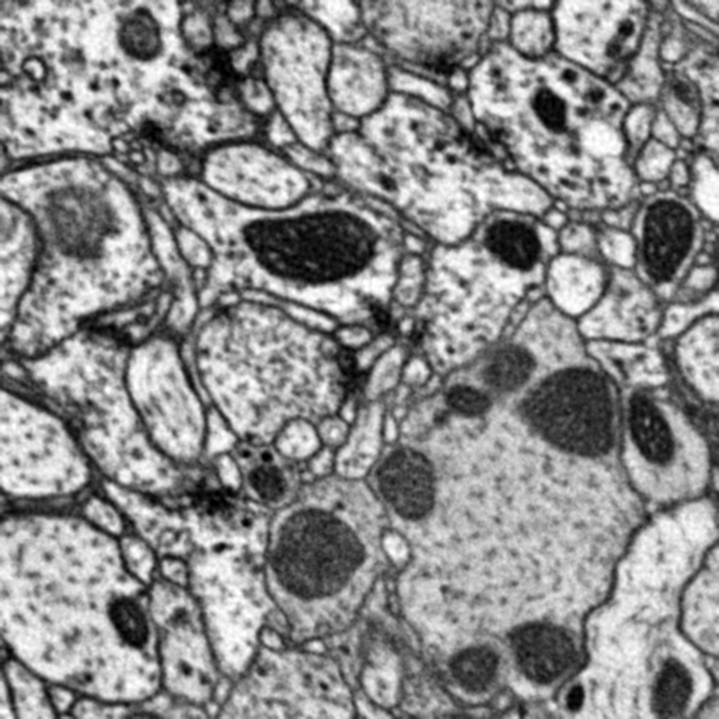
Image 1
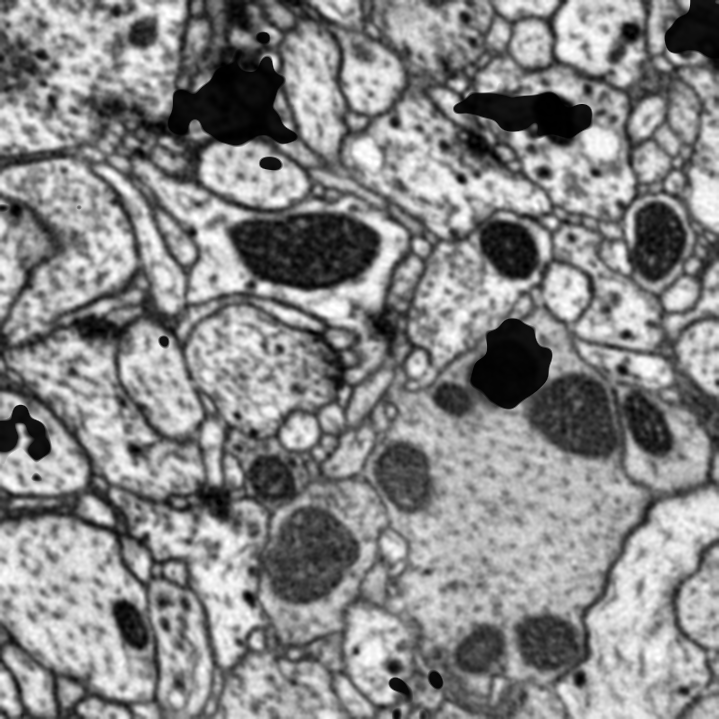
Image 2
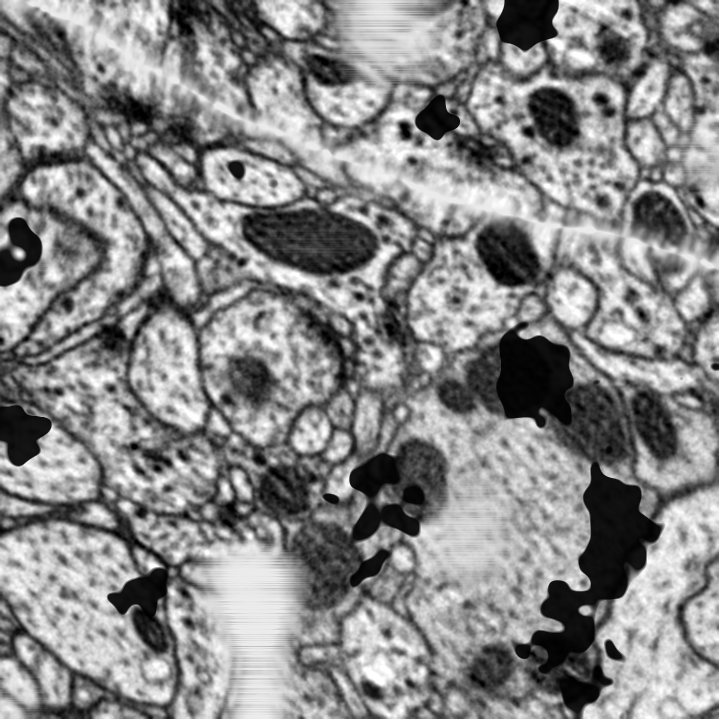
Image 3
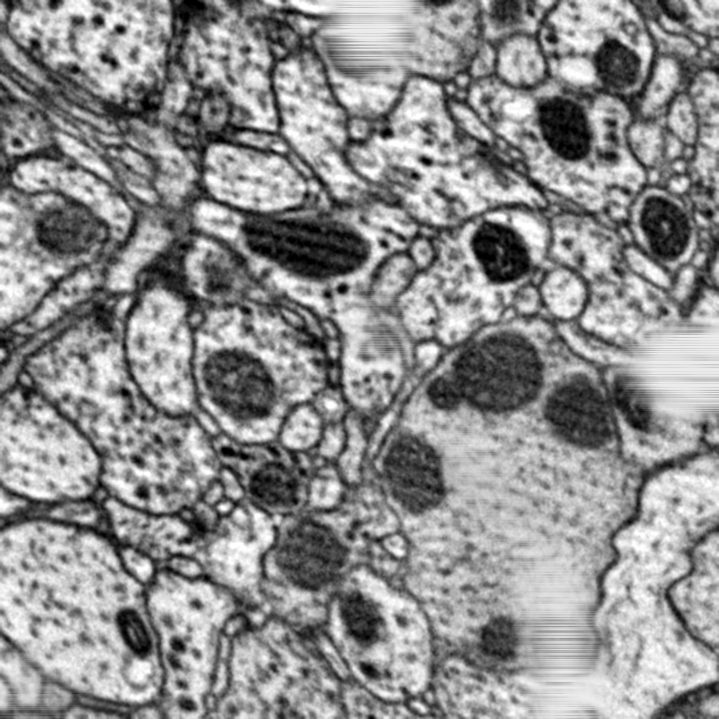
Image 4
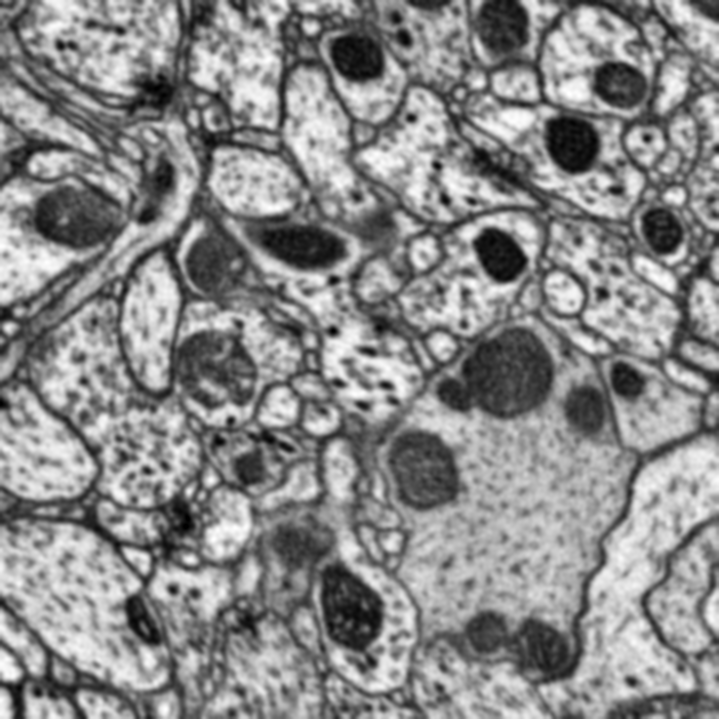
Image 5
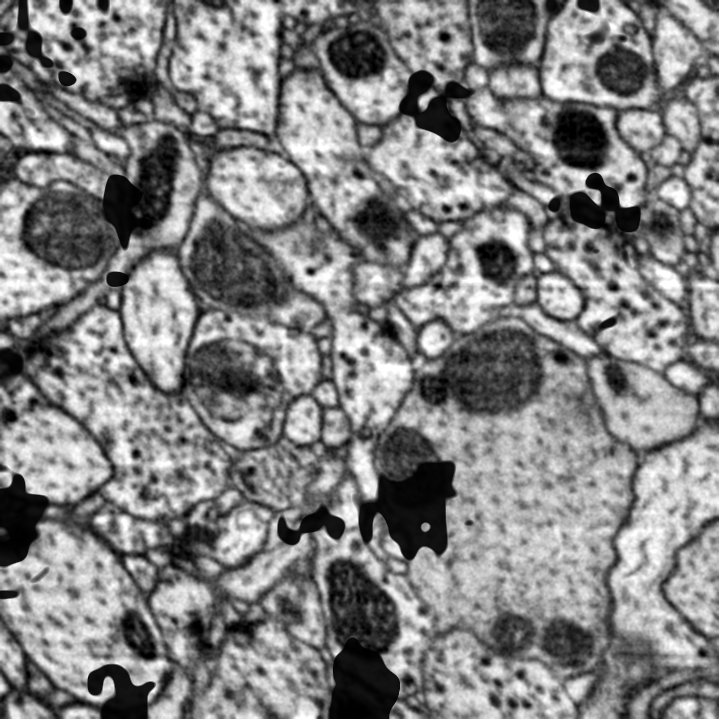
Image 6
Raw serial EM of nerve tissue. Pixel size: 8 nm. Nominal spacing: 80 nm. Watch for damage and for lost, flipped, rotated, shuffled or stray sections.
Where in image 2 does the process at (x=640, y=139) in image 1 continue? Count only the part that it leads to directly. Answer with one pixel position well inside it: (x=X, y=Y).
(x=649, y=114)

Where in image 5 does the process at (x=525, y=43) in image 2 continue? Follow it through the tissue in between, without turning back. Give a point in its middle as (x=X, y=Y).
(x=519, y=82)

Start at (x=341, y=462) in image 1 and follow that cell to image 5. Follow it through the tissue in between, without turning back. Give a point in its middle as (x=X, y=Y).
(x=303, y=486)

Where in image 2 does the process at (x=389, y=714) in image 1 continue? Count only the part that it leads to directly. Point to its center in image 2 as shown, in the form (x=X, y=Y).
(x=360, y=709)

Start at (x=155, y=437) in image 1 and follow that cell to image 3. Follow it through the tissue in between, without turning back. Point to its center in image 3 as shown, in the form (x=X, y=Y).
(x=164, y=365)

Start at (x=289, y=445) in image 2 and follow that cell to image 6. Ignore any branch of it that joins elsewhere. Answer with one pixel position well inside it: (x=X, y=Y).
(x=303, y=427)

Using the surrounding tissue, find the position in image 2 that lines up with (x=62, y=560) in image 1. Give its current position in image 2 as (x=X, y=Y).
(x=64, y=556)

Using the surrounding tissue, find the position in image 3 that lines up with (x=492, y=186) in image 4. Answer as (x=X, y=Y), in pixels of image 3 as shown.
(x=485, y=190)

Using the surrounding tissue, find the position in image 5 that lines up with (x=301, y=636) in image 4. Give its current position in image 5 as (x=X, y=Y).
(x=293, y=635)

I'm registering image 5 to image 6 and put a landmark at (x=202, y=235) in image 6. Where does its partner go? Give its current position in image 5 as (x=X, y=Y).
(x=197, y=229)

